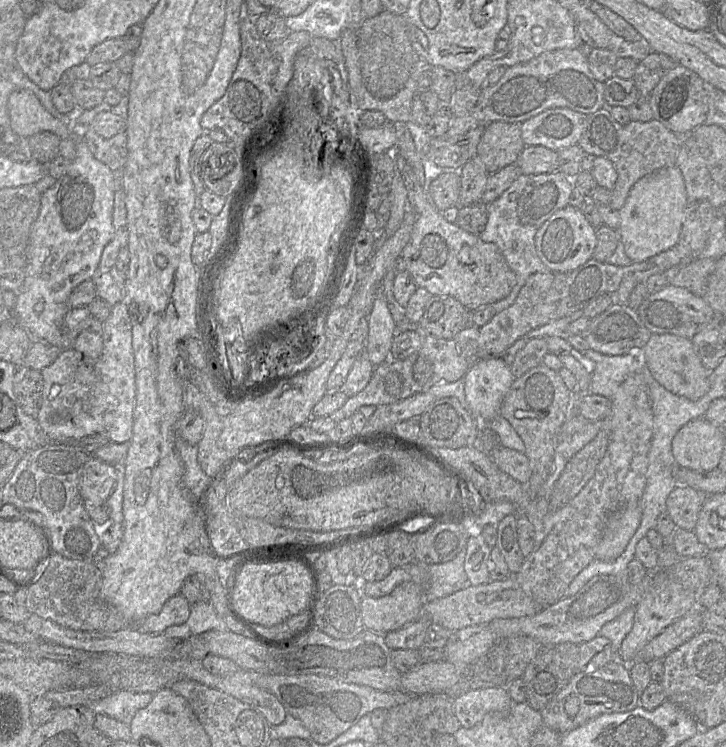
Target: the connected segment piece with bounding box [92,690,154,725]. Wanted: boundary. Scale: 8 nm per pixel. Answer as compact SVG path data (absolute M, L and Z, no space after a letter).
M113 691L109 696L98 701L92 709L96 714L103 714L130 725L136 713L145 708L153 696L153 693Z

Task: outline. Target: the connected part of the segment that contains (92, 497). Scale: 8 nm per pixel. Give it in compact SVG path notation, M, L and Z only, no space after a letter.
M92 455L84 465L79 481L79 493L84 507L96 527L104 554L115 553L124 536L123 490L123 466L108 464Z

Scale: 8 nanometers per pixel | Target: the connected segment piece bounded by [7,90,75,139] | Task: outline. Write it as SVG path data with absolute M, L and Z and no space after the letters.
M29 90L12 92L7 110L11 129L20 139L27 139L39 132L50 132L60 139L75 138L72 128L55 119Z

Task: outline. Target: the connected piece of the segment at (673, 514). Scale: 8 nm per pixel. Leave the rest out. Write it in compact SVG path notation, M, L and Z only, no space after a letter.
M678 485L666 500L666 511L677 529L693 531L708 494L689 486Z

